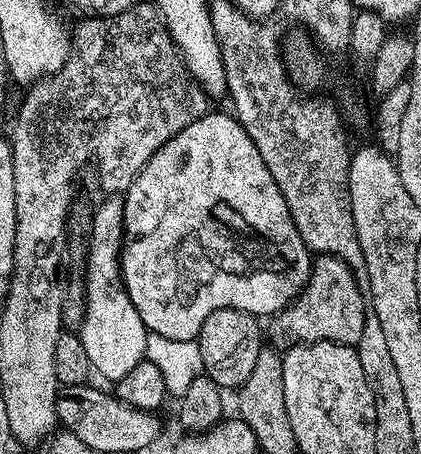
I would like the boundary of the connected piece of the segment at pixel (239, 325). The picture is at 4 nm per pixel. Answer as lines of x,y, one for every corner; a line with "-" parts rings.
233,308
213,311
200,327
198,345
200,347
202,370
223,391
233,391
241,387
251,375
252,368
263,347
263,331
253,314

